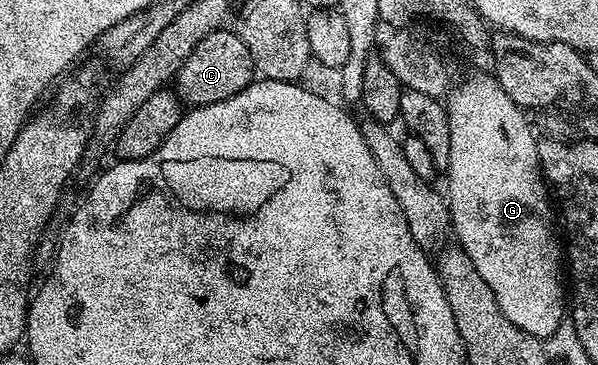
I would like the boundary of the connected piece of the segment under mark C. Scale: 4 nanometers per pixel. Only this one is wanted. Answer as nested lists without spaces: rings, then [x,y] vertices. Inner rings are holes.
[[[220,29],[209,33],[193,53],[181,65],[173,80],[173,90],[188,108],[204,107],[217,101],[225,101],[253,82],[253,68],[245,41],[234,30]]]

